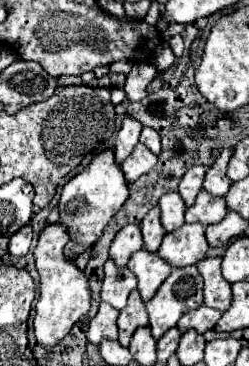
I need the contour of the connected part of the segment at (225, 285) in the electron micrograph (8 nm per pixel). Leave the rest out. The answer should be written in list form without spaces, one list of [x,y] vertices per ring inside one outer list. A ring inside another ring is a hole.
[[[206,257],[198,263],[198,271],[204,277],[204,303],[218,311],[226,311],[232,305],[232,285],[222,277],[220,263],[222,257]]]

